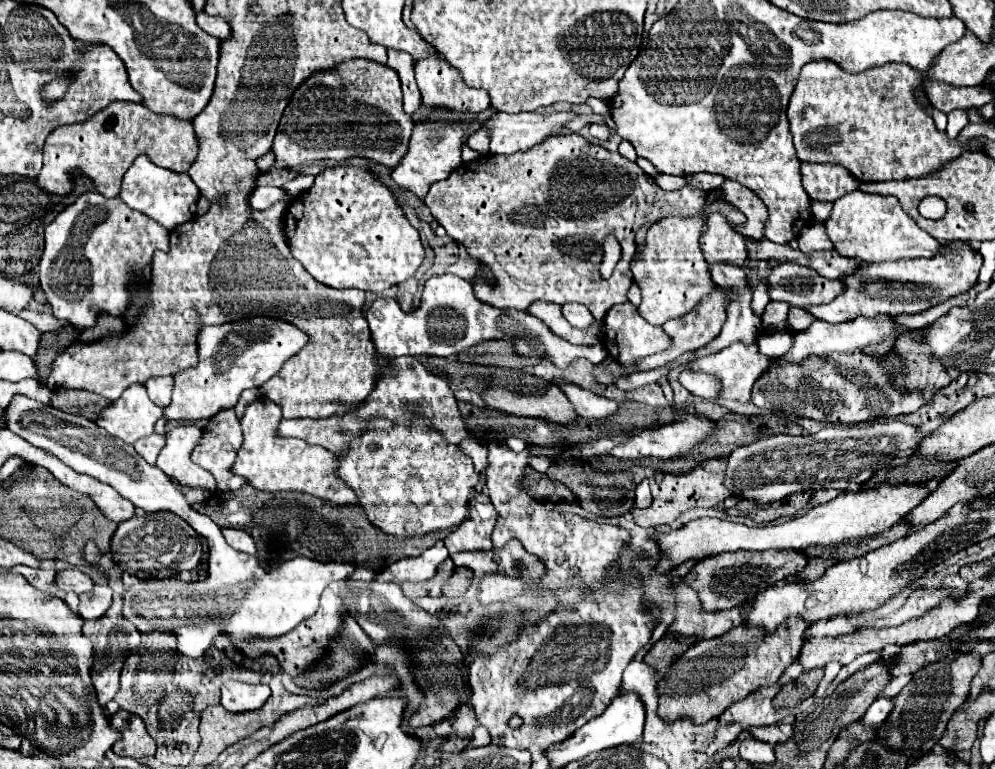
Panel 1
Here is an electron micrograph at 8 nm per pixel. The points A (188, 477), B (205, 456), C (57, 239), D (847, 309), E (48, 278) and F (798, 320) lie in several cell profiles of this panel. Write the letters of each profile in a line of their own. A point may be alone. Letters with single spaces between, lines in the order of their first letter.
A
B
C E
D
F

